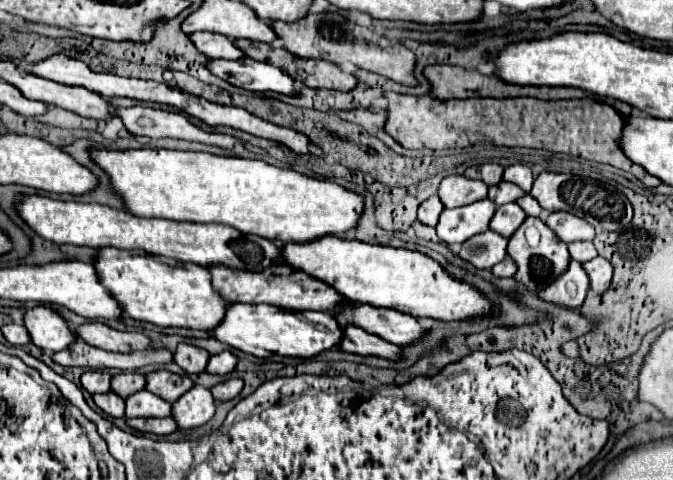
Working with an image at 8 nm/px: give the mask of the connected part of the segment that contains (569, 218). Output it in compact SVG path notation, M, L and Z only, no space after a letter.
M551 212L545 224L557 234L557 238L561 238L567 244L595 238L595 228L583 218L577 218L569 212Z

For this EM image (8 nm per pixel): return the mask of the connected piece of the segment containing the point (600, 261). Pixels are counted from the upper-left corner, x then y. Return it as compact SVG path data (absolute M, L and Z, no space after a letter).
M597 256L597 258L589 260L589 262L585 262L583 268L585 268L585 272L587 272L589 280L591 280L591 290L597 292L597 294L603 294L611 284L613 266L605 258Z

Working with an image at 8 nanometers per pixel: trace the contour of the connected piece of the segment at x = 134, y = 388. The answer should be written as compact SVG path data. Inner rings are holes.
M129 372L129 374L117 374L111 380L111 390L117 392L121 398L127 398L139 390L145 388L145 376L139 372Z

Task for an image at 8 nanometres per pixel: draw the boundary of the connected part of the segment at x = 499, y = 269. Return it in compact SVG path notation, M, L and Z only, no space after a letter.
M505 258L503 262L499 262L497 266L491 268L491 274L497 276L497 278L511 278L515 274L515 268L517 266L513 266L513 260L511 258Z

